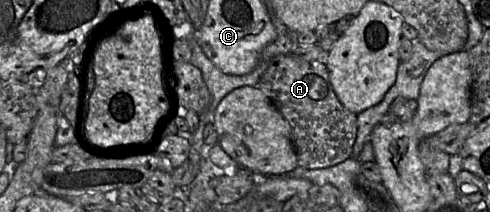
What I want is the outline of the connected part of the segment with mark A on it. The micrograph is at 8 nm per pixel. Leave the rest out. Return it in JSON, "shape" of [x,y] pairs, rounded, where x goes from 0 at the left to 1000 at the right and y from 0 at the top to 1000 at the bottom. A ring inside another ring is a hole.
{"shape":[[[586,259],[555,278],[522,410],[559,486],[596,613],[608,778],[624,797],[684,783],[718,736],[729,646],[729,542],[706,514],[671,382],[665,307]]]}

